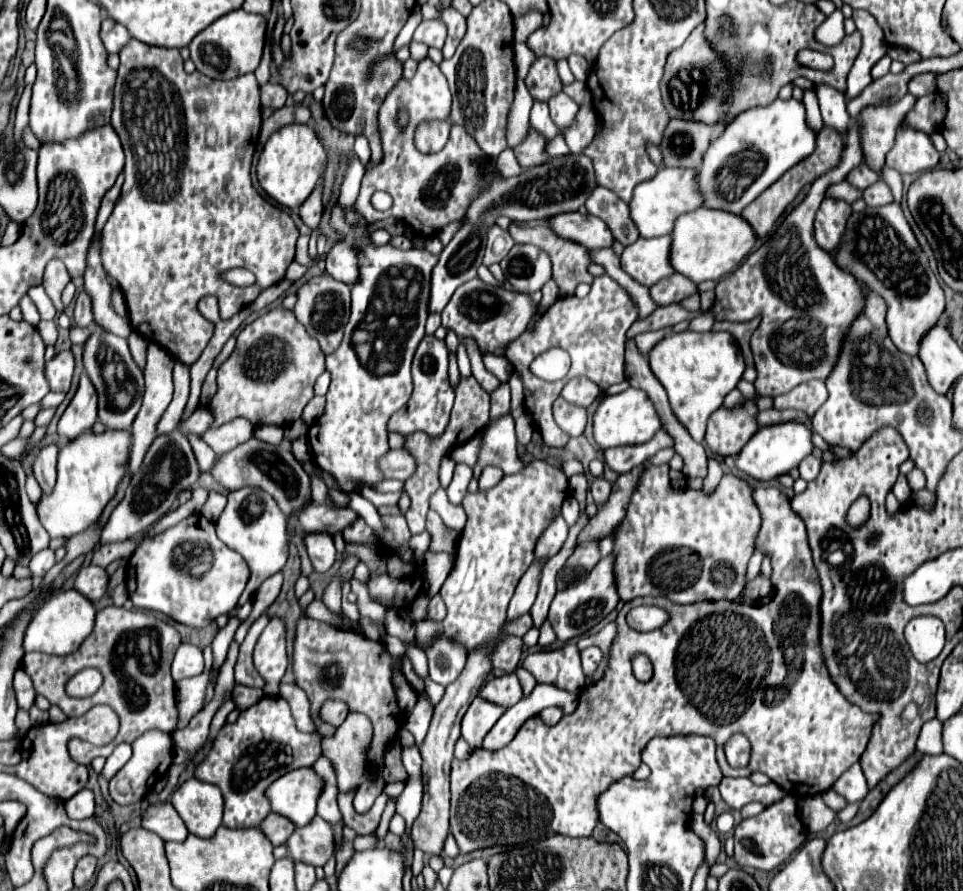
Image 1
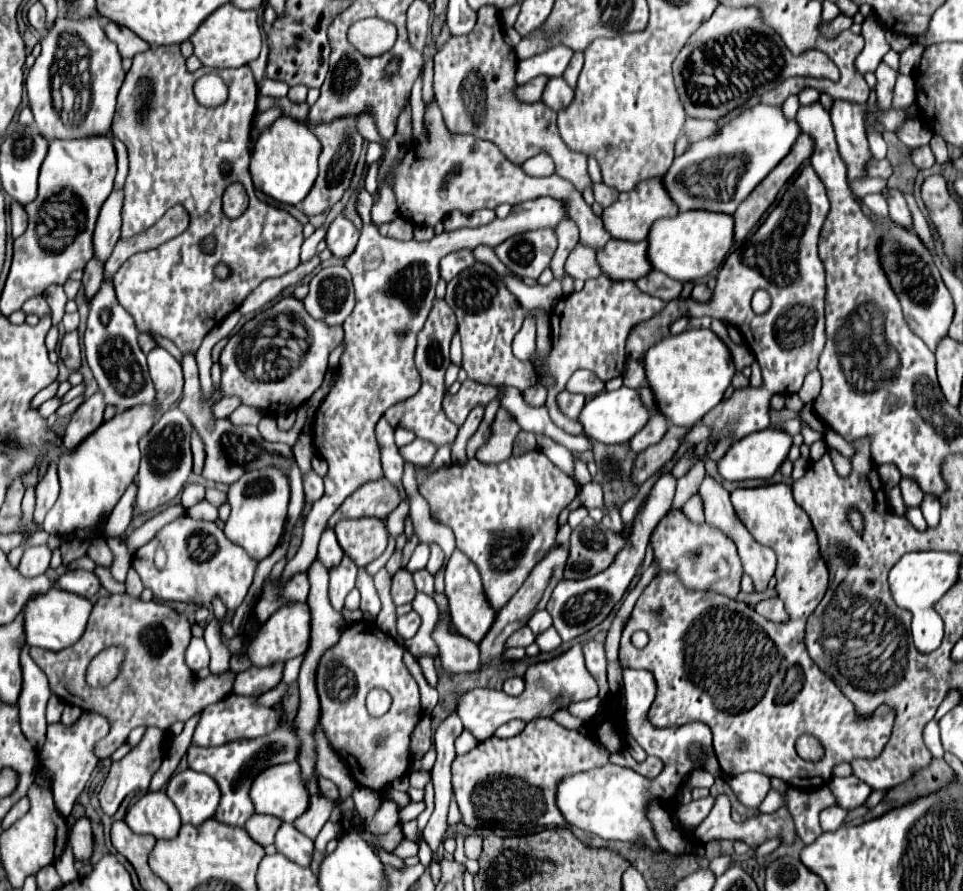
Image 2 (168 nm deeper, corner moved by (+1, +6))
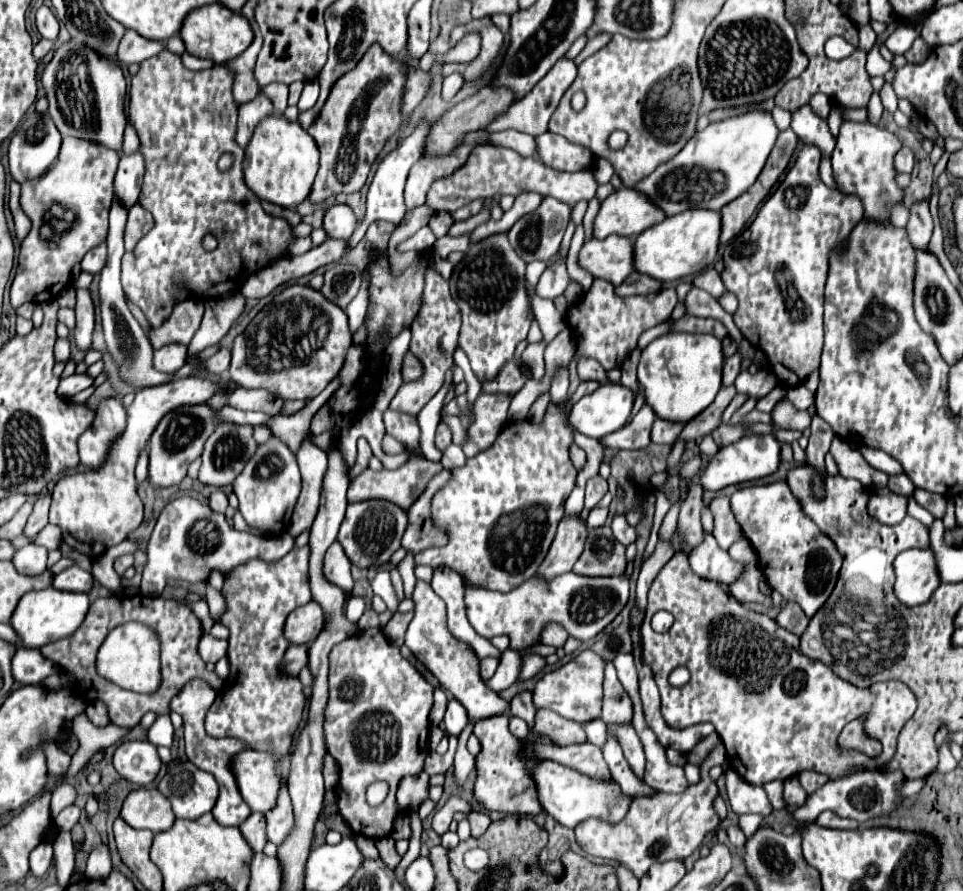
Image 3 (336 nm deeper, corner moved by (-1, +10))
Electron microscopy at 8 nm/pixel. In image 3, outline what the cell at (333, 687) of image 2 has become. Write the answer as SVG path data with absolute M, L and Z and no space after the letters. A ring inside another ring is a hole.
M365 629L361 635L353 635L337 643L329 653L329 699L325 707L325 745L327 751L339 763L339 783L335 787L337 807L343 819L349 823L353 833L365 835L369 839L387 837L393 831L393 823L401 817L407 807L397 803L397 787L405 775L415 775L423 771L425 759L429 755L427 735L429 735L429 711L433 707L433 685L427 683L421 673L399 653L399 647L389 643L381 629ZM375 781L387 781L391 791L387 799L371 807L365 799L365 791Z

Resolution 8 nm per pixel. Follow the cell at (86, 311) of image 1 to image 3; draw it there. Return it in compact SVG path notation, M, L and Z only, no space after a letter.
M101 243L101 245L97 245L95 249L91 249L91 251L83 257L81 269L87 271L87 273L91 273L91 275L97 275L97 273L105 267L105 259L107 259L107 245Z

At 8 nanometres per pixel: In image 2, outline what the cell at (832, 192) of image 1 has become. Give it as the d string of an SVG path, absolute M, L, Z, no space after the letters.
M863 177L863 179L855 179L855 181L851 181L851 191L853 191L853 195L855 197L865 197L867 193L879 193L879 191L883 191L885 189L885 185L887 185L887 181L885 179L871 179L871 177Z

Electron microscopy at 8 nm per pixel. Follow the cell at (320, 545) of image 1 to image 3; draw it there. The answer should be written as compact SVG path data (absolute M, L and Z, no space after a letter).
M337 541L327 549L325 559L323 559L323 575L329 583L337 585L343 591L353 589L353 577L351 577L351 563L345 557L345 551Z

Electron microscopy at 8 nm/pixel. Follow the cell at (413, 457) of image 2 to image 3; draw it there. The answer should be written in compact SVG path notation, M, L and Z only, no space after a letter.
M439 423L439 429L437 429L437 437L435 437L435 443L437 443L437 447L439 449L445 449L445 447L449 447L451 445L451 429L449 429L449 425L447 423Z

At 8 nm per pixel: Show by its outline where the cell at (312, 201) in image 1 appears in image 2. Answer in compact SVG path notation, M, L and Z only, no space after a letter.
M355 119L333 121L331 125L317 125L315 135L321 141L323 151L319 155L319 177L317 177L311 193L301 203L305 215L319 215L341 199L343 191L349 185L349 179L353 175L353 169L357 165L357 159L359 159L359 153L363 147L363 137L355 129Z

